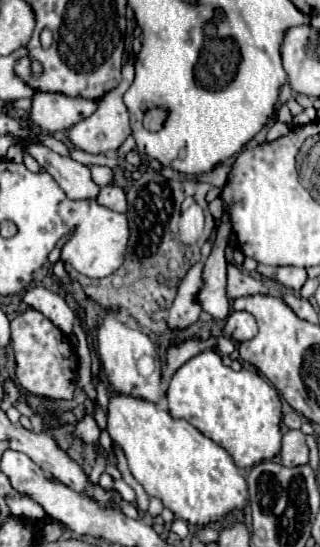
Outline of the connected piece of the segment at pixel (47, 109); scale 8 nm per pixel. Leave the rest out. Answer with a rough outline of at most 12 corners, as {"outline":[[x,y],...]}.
{"outline":[[35,93],[31,121],[65,131],[95,113],[101,99]]}

